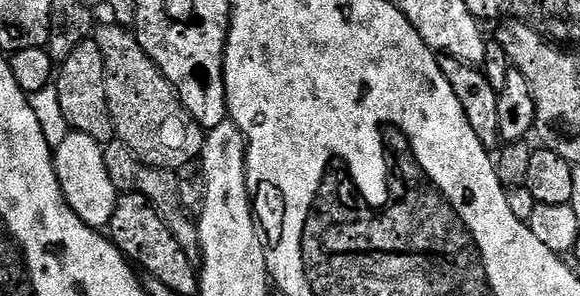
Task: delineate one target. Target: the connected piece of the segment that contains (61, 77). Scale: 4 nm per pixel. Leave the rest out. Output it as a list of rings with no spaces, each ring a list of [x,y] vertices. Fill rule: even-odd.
[[[93,40],[83,42],[73,52],[69,52],[67,58],[62,59],[57,70],[57,85],[61,96],[61,112],[65,112],[65,120],[71,126],[72,131],[93,136],[100,144],[116,141],[115,125],[109,116],[109,100],[105,100],[105,60],[101,56],[101,48]]]

